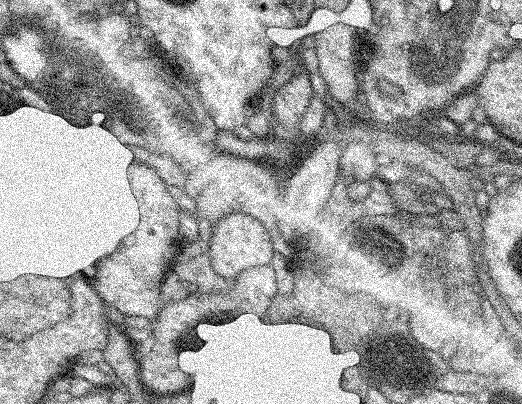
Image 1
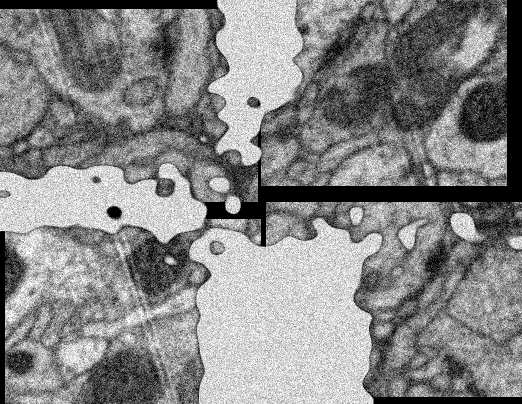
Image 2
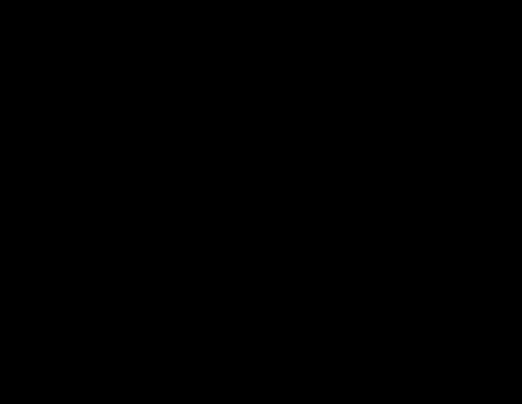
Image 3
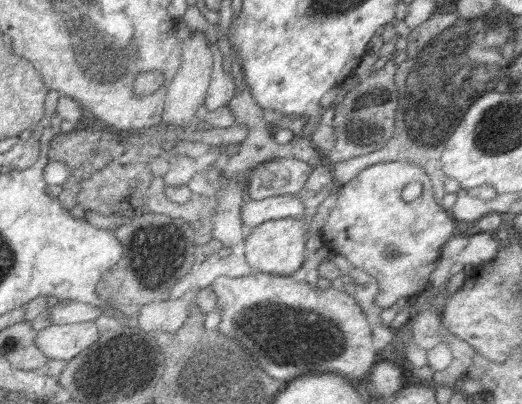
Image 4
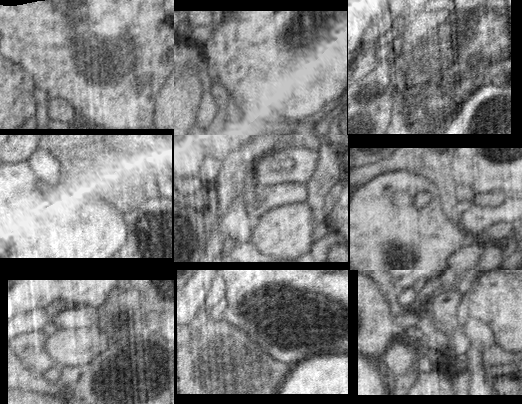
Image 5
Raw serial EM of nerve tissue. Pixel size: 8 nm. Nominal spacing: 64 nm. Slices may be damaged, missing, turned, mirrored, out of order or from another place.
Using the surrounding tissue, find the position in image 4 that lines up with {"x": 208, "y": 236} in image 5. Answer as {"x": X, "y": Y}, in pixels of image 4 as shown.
{"x": 200, "y": 248}

